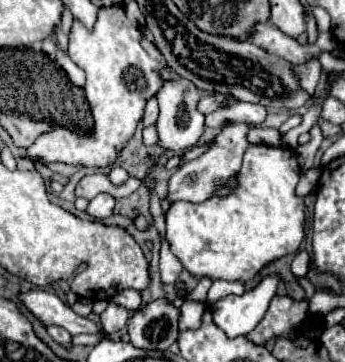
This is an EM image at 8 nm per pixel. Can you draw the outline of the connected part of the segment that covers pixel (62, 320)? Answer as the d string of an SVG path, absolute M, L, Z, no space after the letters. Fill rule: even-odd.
M28 290L20 292L18 300L44 324L44 326L62 326L72 336L74 334L90 334L96 332L96 324L88 318L82 318L72 312L68 304L64 304L54 292L46 290Z

